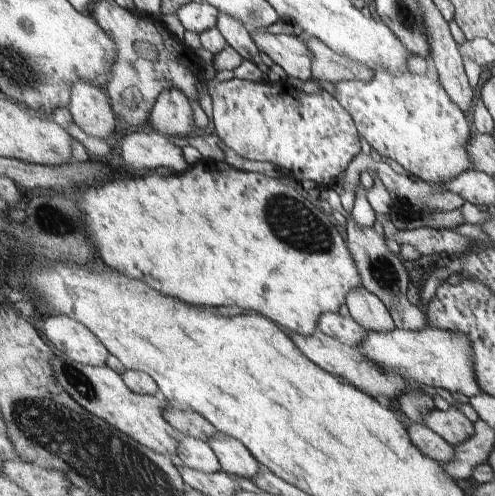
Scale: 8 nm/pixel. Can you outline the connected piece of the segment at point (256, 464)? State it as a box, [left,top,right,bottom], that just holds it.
[208,431,262,479]

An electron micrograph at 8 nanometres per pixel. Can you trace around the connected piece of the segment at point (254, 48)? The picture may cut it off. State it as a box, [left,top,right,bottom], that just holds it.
[217,10,263,61]

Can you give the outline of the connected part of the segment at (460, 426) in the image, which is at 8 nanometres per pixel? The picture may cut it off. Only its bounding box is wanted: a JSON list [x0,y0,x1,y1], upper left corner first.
[424,407,475,446]

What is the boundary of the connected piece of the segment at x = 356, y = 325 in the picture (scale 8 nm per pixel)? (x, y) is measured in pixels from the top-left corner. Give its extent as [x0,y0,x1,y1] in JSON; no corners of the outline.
[319,312,369,348]

